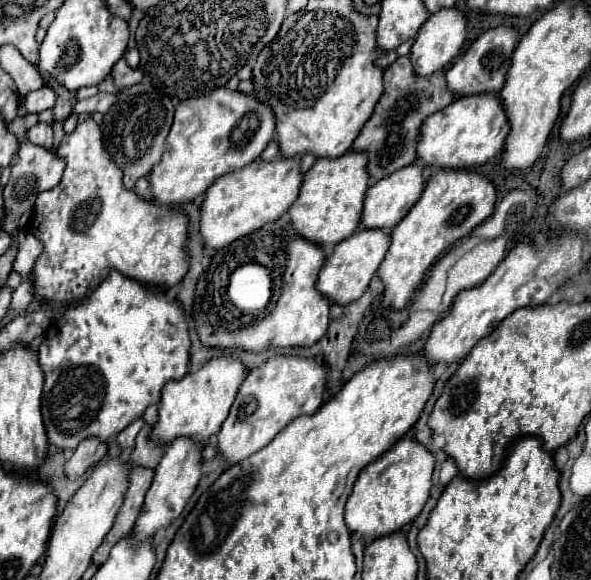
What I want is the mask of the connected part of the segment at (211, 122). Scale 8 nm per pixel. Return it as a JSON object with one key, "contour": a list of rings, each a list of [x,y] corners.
{"contour":[[[226,87],[216,89],[204,97],[186,99],[176,107],[174,123],[166,139],[166,151],[158,165],[152,167],[152,173],[148,175],[152,195],[160,205],[182,205],[186,201],[196,199],[202,195],[212,181],[218,177],[232,173],[236,169],[242,169],[250,165],[254,159],[260,157],[260,153],[266,149],[268,141],[274,137],[276,121],[272,115],[272,109],[268,105],[262,105],[254,99],[254,95],[242,95],[240,91],[230,91]]]}

